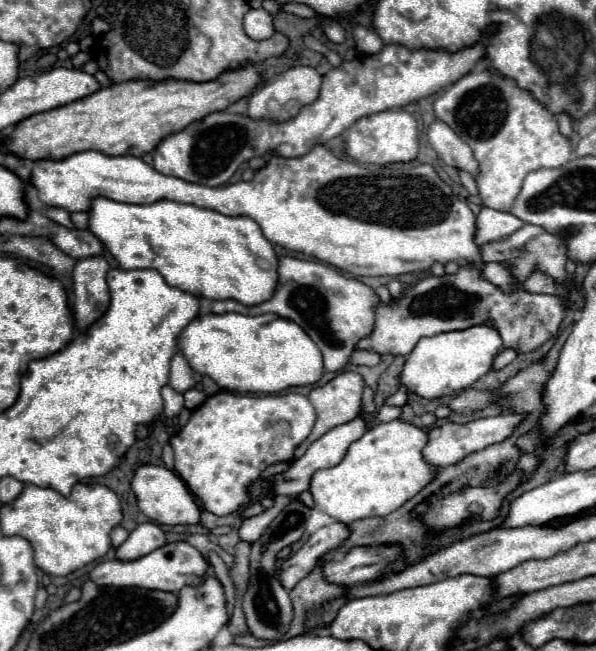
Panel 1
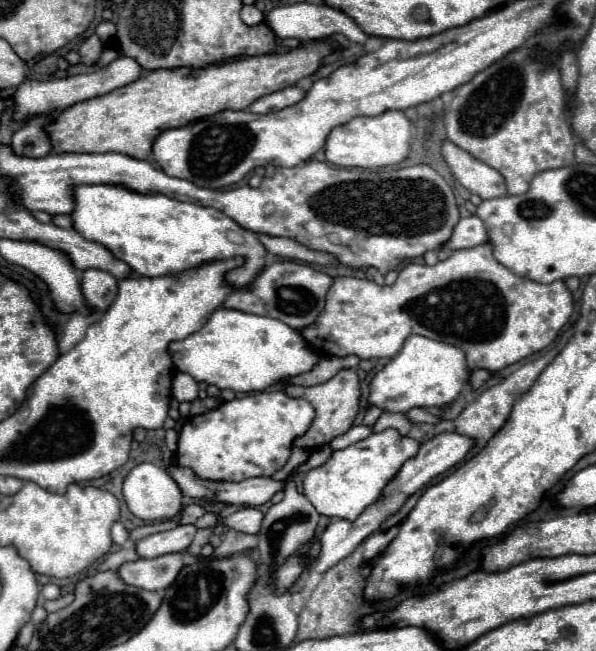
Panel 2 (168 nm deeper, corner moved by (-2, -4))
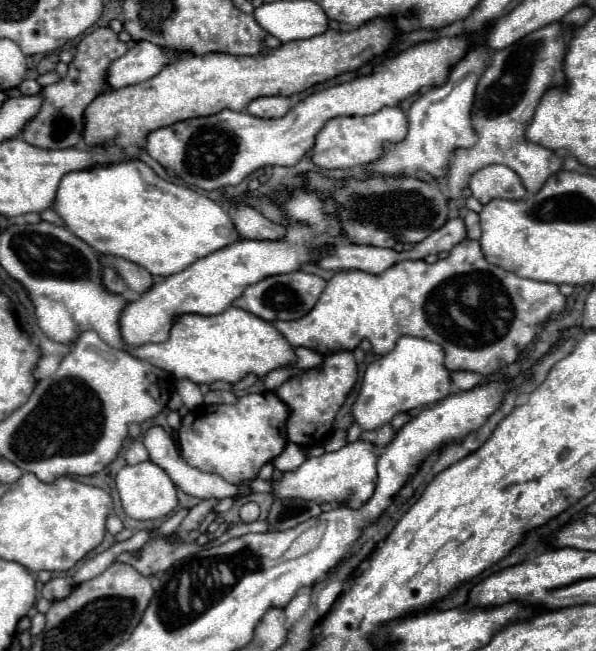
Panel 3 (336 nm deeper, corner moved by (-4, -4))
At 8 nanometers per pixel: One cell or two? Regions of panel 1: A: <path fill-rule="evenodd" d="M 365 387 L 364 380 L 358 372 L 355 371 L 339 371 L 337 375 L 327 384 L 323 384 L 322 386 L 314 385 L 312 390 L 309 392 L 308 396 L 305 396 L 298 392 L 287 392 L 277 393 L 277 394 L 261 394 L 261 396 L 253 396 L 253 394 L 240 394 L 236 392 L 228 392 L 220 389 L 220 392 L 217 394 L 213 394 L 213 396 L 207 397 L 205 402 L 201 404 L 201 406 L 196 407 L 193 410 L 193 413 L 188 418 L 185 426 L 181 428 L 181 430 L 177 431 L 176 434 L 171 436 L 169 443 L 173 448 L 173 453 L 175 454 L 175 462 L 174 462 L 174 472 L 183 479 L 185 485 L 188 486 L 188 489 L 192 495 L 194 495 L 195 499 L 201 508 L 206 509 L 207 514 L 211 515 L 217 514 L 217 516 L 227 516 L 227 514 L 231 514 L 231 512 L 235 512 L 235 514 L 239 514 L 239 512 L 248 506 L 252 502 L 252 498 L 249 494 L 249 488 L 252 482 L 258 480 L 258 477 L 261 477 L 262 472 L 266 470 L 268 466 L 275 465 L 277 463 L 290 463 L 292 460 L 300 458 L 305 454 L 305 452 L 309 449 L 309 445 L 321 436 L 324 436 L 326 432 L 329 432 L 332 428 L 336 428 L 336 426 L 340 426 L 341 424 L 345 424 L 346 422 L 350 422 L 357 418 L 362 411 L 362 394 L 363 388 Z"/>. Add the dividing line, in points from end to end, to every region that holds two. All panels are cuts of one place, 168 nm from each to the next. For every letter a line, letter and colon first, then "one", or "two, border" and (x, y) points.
A: two, border (307, 396), (309, 403), (313, 407), (315, 419), (311, 430), (294, 448), (294, 458)

